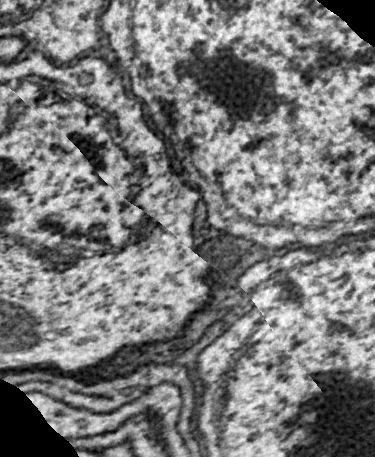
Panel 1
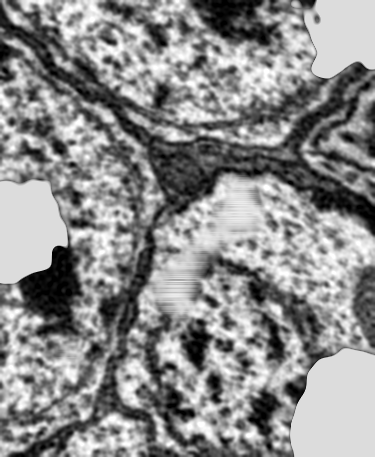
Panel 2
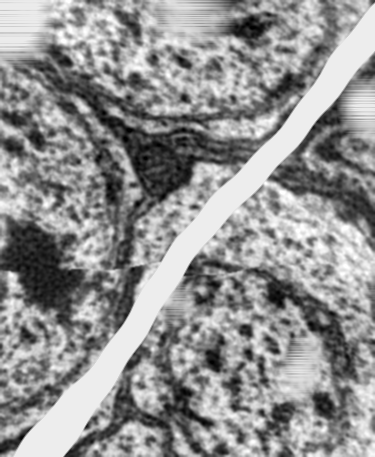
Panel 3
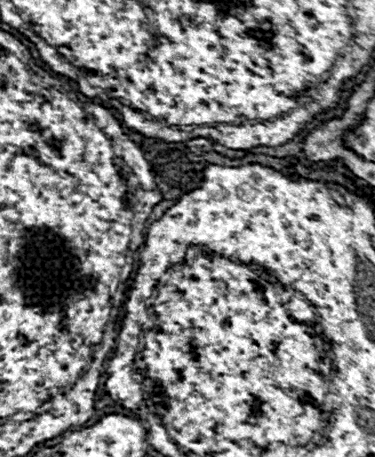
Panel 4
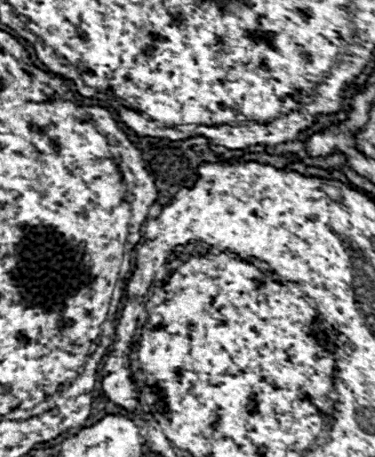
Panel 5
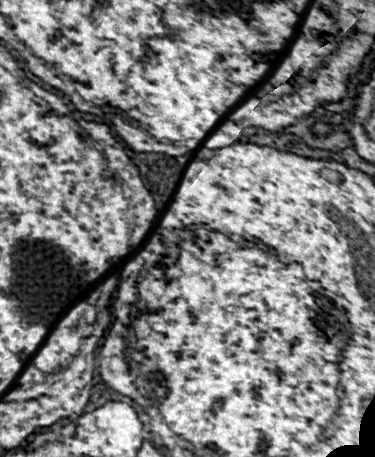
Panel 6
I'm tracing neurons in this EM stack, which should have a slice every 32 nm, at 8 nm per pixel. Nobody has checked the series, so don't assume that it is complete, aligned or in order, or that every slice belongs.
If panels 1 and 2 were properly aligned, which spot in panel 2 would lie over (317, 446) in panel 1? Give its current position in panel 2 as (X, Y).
(264, 0)

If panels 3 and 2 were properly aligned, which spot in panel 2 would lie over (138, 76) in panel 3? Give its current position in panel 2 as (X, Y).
(161, 86)

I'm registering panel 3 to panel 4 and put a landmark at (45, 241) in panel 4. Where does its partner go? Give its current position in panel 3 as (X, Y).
(31, 238)

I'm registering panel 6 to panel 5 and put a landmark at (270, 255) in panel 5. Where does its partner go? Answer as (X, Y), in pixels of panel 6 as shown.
(274, 243)

